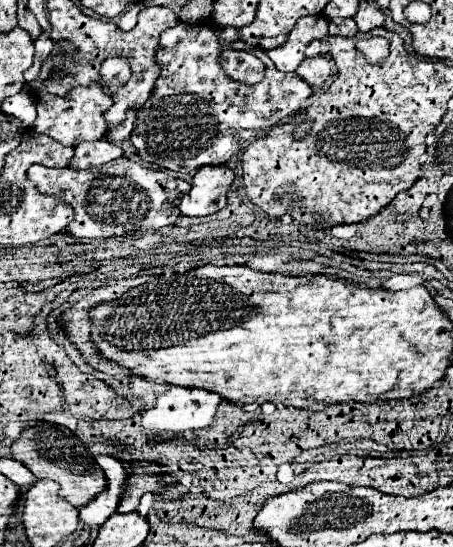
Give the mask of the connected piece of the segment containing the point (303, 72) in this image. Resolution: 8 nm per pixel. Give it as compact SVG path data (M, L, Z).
M314 56L314 58L306 58L298 68L296 74L306 80L310 86L322 84L328 76L330 76L330 62L324 56Z

